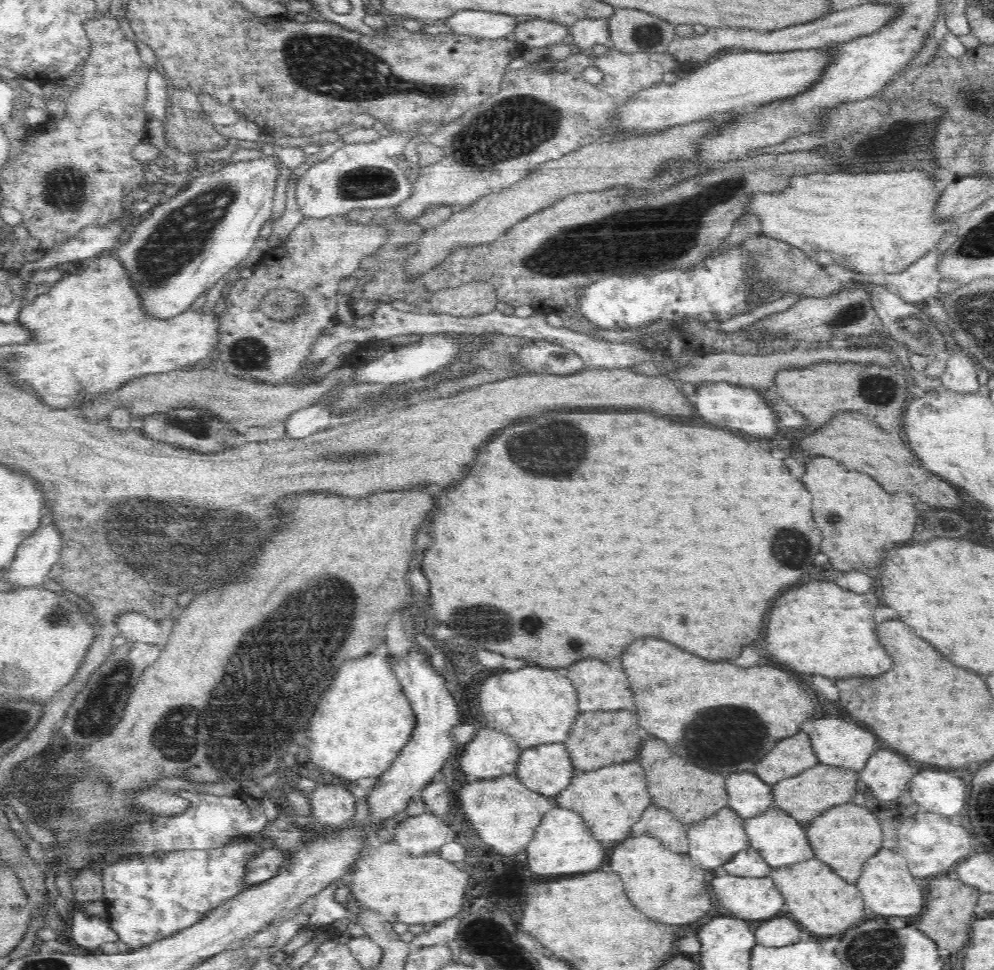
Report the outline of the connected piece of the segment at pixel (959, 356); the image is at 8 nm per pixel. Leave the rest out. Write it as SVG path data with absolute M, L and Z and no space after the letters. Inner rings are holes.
M965 351L947 352L944 356L946 366L940 378L944 389L959 392L959 394L978 394L977 379L978 364Z

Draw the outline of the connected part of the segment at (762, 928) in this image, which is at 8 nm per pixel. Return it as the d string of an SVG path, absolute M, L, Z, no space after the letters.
M770 918L756 928L754 936L758 944L780 948L800 941L800 928L790 918Z

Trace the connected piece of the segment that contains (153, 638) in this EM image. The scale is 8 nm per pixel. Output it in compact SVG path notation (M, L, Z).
M124 612L124 614L120 614L116 618L116 625L118 625L121 635L128 641L164 646L166 638L168 638L162 632L164 628L160 628L156 622L140 612Z

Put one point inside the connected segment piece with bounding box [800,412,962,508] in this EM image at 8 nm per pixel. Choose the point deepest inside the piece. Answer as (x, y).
(885, 457)

